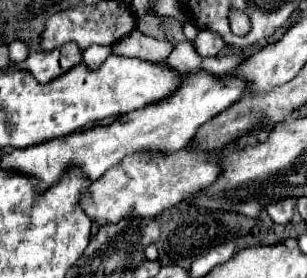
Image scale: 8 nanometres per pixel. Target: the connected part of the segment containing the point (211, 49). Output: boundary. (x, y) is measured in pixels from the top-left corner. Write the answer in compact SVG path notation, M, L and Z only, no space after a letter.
M199 31L199 35L195 37L193 41L195 45L195 51L201 55L201 57L215 57L221 49L223 49L223 39L213 33L213 31Z

